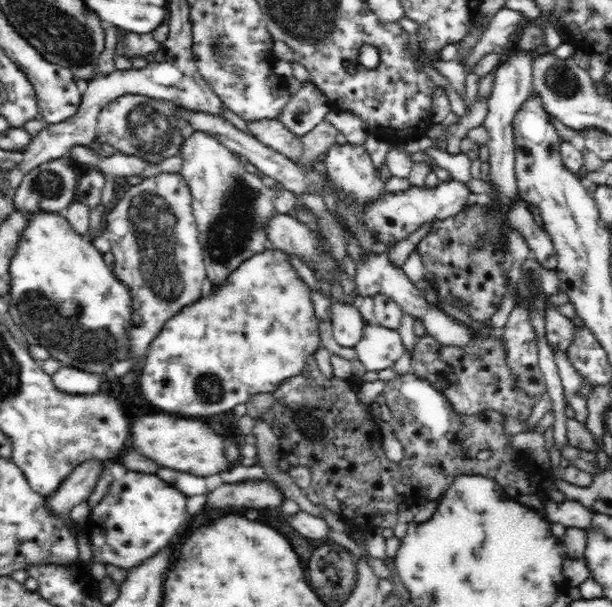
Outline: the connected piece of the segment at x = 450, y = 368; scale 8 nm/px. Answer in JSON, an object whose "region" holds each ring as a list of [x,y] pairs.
{"region":[[[425,333],[422,338],[417,339],[411,351],[411,366],[412,373],[430,381],[444,397],[448,398],[456,414],[470,415],[492,410],[525,422],[536,404],[536,400],[513,387],[515,377],[508,369],[505,347],[490,337],[478,337],[474,345],[466,347],[446,347]]]}

